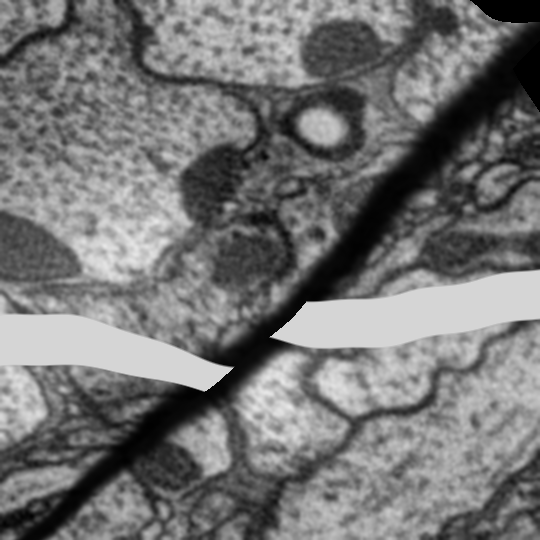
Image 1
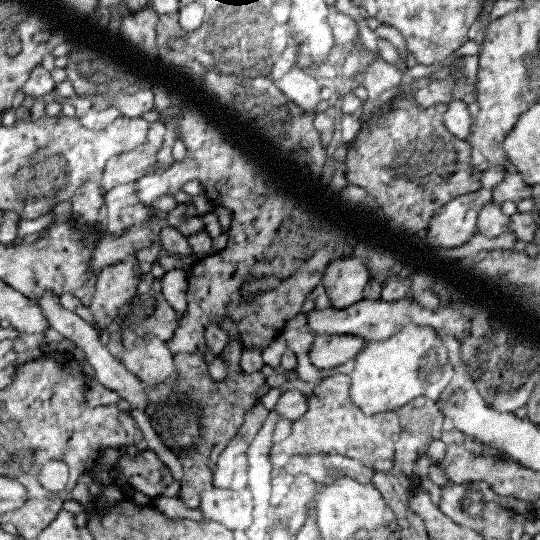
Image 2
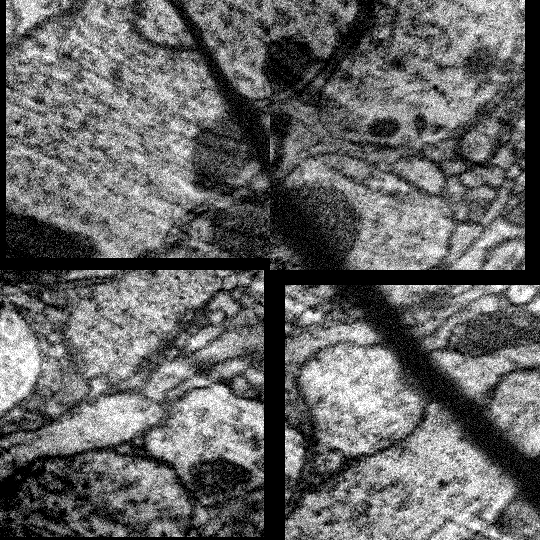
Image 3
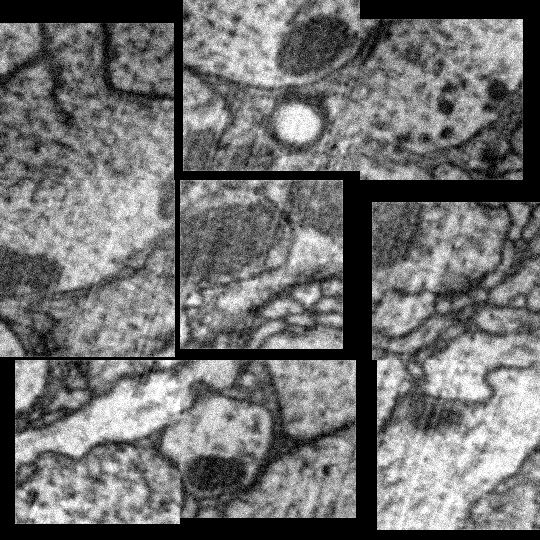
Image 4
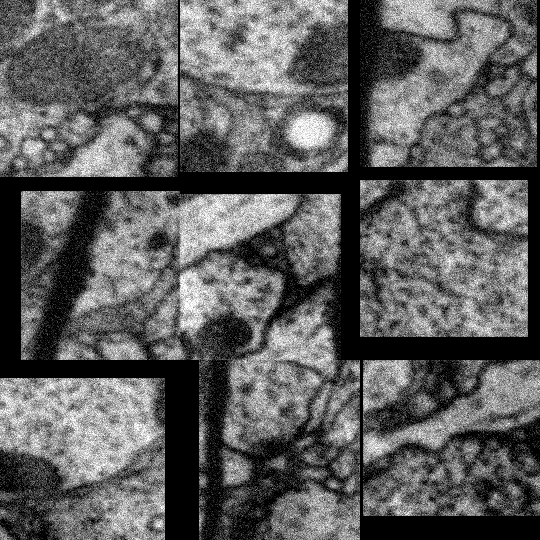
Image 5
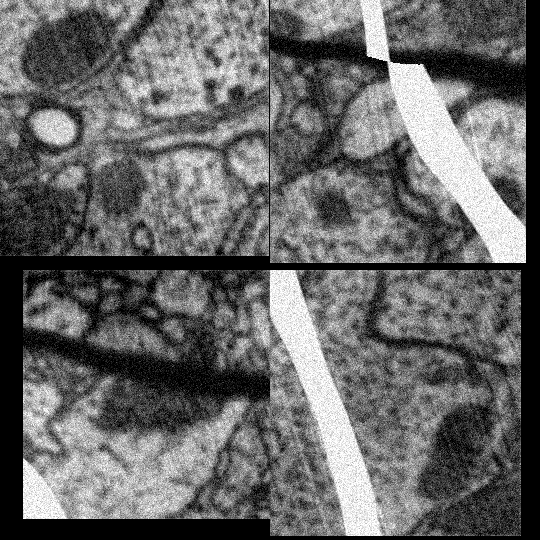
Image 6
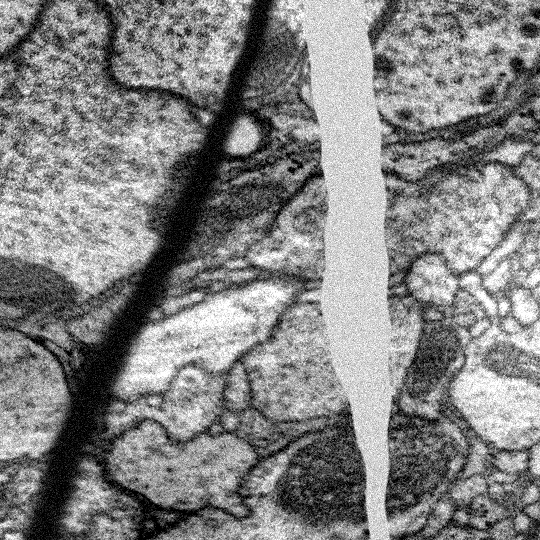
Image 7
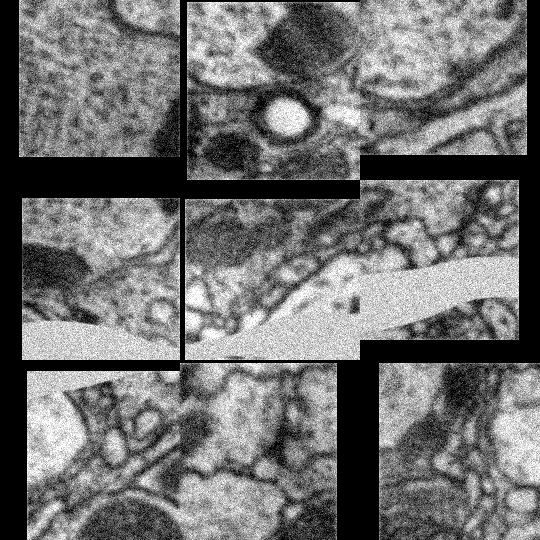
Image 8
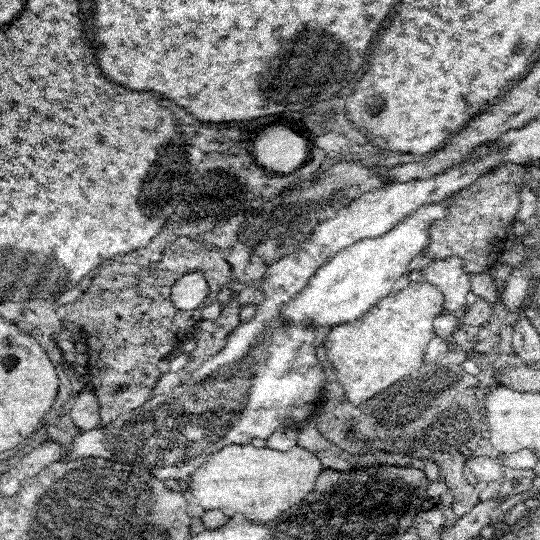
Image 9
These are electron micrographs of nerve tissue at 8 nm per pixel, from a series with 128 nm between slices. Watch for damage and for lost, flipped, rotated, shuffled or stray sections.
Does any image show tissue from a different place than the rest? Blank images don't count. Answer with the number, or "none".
2

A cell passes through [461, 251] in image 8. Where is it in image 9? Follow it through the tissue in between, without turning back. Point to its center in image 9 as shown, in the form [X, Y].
[481, 313]

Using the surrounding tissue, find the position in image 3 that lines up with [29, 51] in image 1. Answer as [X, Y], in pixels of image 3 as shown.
[41, 36]

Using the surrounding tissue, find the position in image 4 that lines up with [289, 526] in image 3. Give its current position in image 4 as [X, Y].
[254, 501]

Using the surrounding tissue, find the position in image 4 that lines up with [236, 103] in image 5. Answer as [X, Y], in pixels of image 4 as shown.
[227, 99]

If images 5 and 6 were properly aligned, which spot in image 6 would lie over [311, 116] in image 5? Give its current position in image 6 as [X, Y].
[54, 110]

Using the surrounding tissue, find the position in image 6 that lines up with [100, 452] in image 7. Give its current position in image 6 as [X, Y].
[403, 171]

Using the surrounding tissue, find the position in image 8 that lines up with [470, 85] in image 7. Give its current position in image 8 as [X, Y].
[453, 56]

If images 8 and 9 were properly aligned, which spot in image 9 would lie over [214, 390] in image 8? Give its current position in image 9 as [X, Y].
[235, 374]

